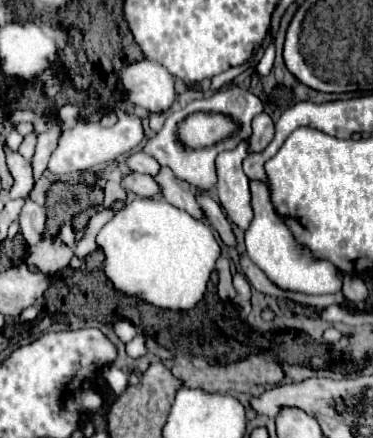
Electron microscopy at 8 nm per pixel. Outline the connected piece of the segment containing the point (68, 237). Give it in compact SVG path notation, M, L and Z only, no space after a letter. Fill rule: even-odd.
M65 222L65 224L59 228L57 238L59 238L61 242L65 242L67 246L73 246L73 244L75 244L75 228L73 228L73 224L71 224L71 222Z

